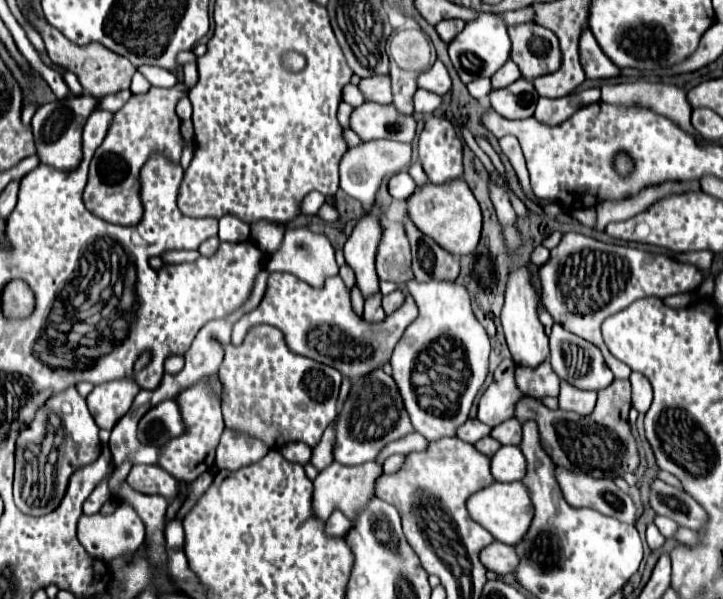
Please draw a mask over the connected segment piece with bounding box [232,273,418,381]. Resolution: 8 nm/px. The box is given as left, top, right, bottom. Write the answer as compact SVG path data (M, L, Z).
M270 273L266 293L260 305L234 323L232 345L240 345L252 325L274 325L282 331L286 347L290 351L330 365L338 369L344 377L350 377L354 381L390 361L396 343L416 317L418 307L414 299L406 295L402 307L396 313L388 315L382 323L364 323L364 319L356 317L356 313L352 311L350 293L344 287L340 275L326 279L324 287L310 287L290 273Z

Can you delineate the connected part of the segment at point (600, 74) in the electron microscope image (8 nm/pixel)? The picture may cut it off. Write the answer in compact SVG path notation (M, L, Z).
M590 29L582 31L580 37L580 61L588 79L610 79L618 75L618 67L602 53Z

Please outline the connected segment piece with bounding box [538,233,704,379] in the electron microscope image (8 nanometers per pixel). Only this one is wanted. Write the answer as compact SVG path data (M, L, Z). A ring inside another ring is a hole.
M564 233L560 243L550 249L548 261L538 267L538 279L540 301L544 309L552 315L554 323L560 323L566 331L594 343L602 351L604 361L614 377L628 379L632 369L614 359L602 341L602 321L644 297L664 299L668 295L690 293L702 285L704 271L692 263L674 261L668 255L648 253L636 247L610 245L580 233Z

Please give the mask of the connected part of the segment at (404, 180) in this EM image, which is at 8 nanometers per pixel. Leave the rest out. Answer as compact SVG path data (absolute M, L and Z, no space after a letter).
M406 171L396 173L396 175L390 177L390 181L388 181L388 193L390 193L394 199L408 199L414 191L416 191L416 183L412 181L412 177L410 177Z

